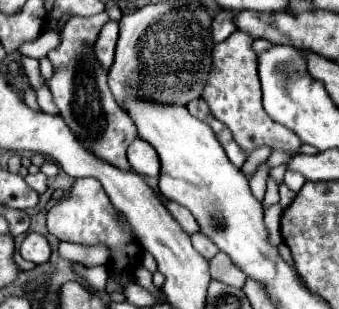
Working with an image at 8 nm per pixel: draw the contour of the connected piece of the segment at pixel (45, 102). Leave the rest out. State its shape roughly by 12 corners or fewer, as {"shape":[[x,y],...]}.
{"shape":[[48,87],[36,91],[38,105],[44,113],[58,115]]}

